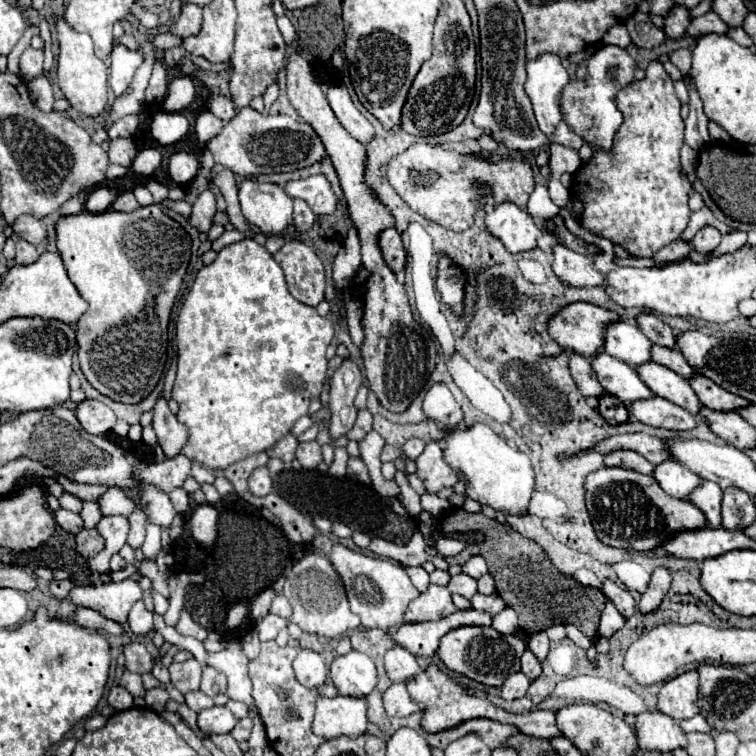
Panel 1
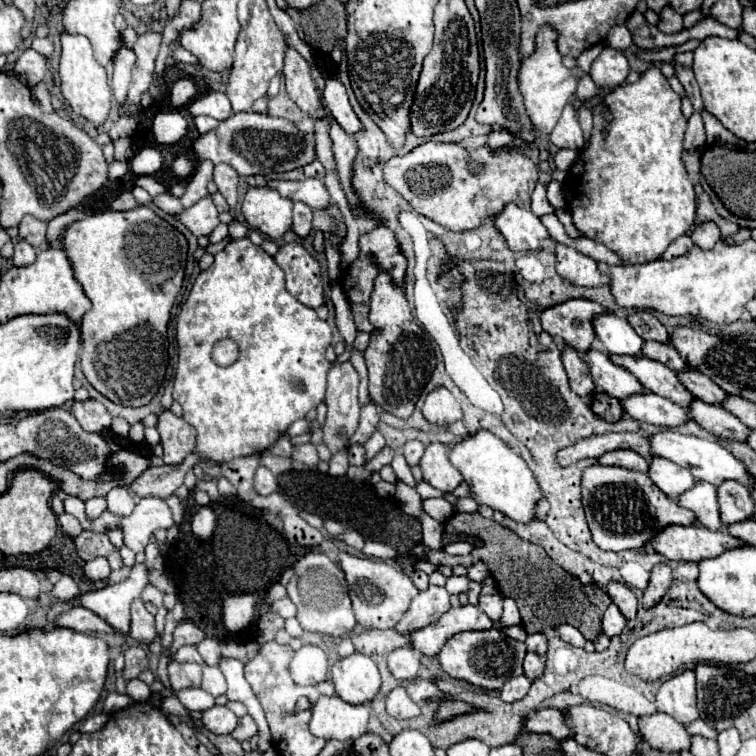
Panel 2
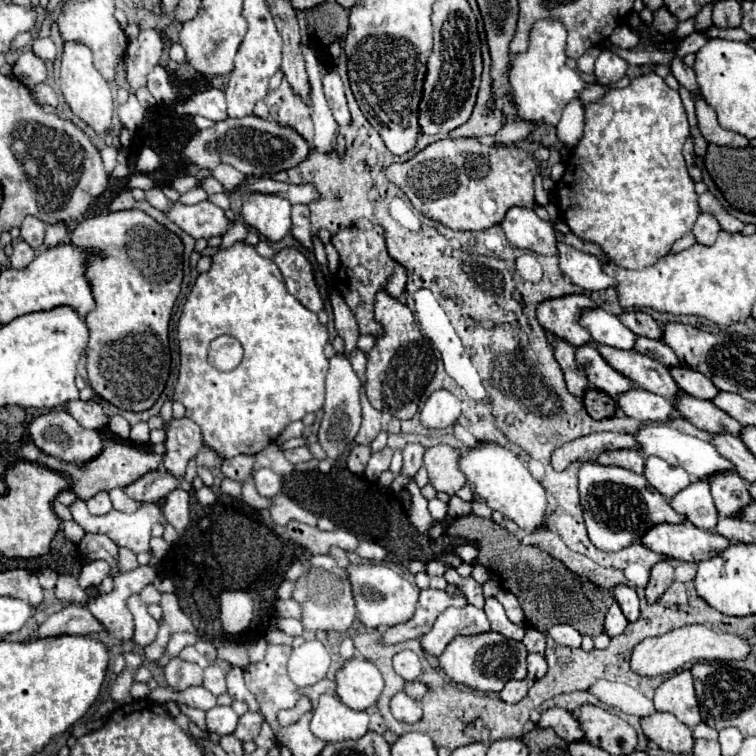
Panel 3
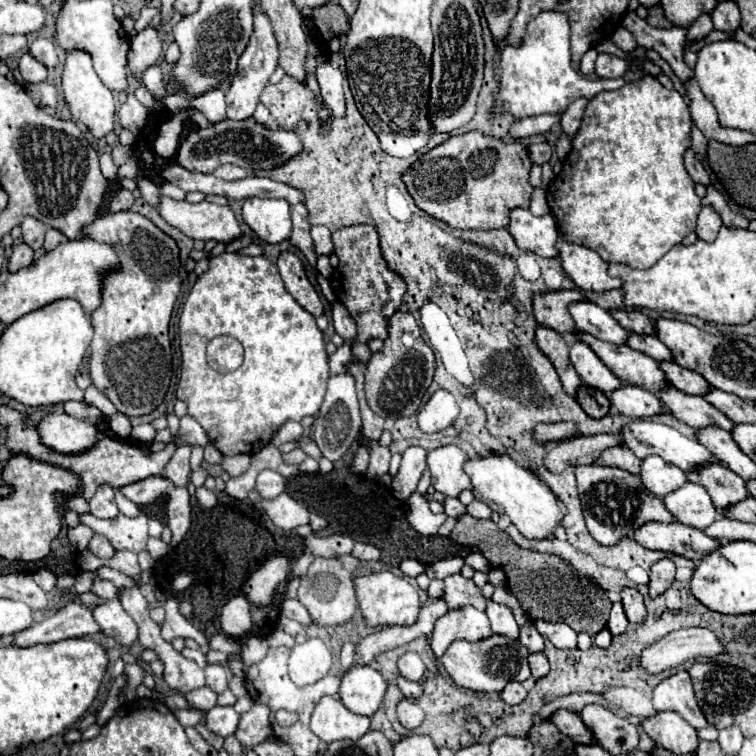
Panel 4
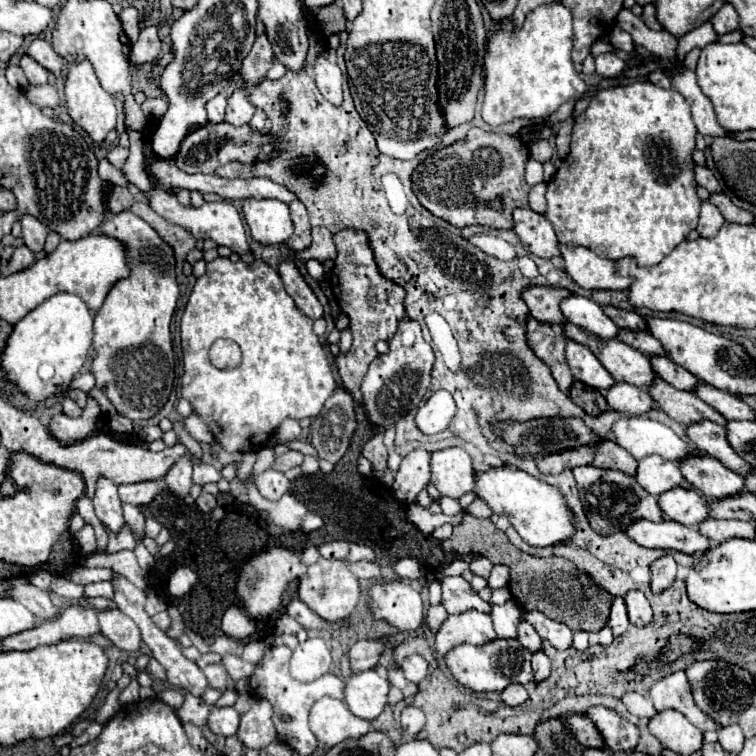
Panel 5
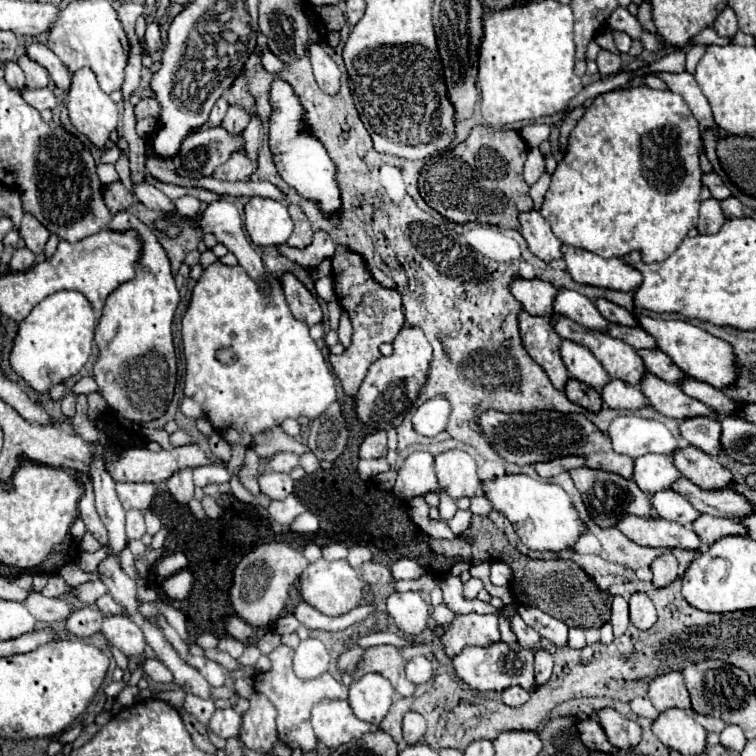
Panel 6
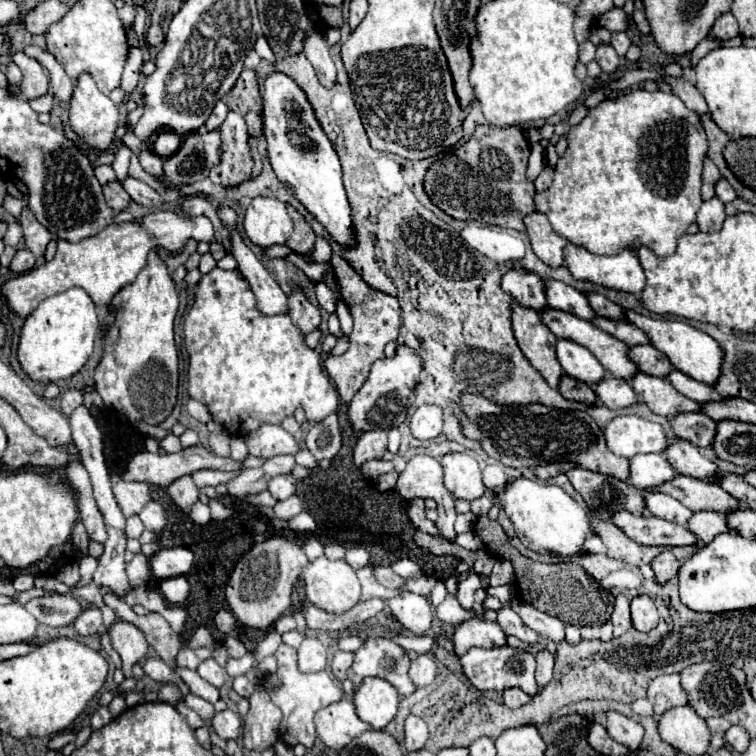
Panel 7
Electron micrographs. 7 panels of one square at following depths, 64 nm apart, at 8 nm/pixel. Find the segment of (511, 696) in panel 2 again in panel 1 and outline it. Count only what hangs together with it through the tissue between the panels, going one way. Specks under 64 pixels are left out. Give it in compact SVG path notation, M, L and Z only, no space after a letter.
M518 672L518 674L510 674L508 678L506 678L506 682L502 684L502 698L504 700L518 700L518 698L522 698L524 694L526 694L526 690L528 690L528 686L530 686L530 680L522 674L522 672Z

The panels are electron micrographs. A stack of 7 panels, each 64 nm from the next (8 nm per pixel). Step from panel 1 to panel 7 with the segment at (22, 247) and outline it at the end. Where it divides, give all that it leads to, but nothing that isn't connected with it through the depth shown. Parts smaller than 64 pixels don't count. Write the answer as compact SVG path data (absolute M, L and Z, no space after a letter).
M18 250L10 264L10 270L14 274L24 274L24 272L30 272L34 268L34 264L36 264L36 258L30 250Z

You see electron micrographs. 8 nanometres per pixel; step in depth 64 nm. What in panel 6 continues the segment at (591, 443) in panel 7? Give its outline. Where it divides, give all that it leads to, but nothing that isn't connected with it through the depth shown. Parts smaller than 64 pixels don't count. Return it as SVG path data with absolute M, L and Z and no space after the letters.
M486 410L486 412L480 412L478 426L480 426L480 432L484 432L492 442L494 452L510 464L526 466L526 464L548 462L554 458L564 458L564 456L582 456L588 468L614 472L614 474L620 474L622 478L632 478L634 460L630 456L620 456L612 452L608 436L602 434L586 418L586 414L562 414L556 410L506 414L498 410Z

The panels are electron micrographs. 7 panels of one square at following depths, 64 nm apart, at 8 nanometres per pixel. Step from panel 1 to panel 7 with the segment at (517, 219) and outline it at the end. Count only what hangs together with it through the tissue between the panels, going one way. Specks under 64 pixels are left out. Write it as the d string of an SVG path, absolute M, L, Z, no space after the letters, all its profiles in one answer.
M532 212L524 218L524 224L526 224L526 234L532 242L532 250L534 254L548 266L552 268L558 268L562 266L564 262L564 246L568 244L566 238L558 236L554 230L552 230L552 224L548 222L548 216L546 214L540 214L540 212Z

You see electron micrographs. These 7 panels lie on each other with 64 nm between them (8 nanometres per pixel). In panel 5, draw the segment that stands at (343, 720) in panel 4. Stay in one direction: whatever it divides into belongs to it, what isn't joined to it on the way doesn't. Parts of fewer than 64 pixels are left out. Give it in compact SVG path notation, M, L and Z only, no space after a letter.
M324 696L310 710L310 730L318 742L332 748L348 738L368 734L372 730L372 722L354 716L344 700Z

